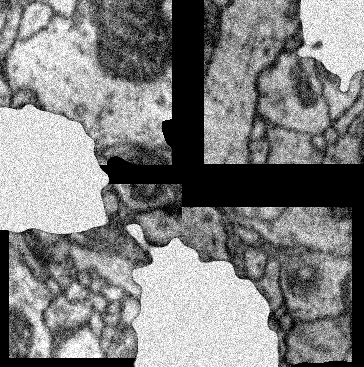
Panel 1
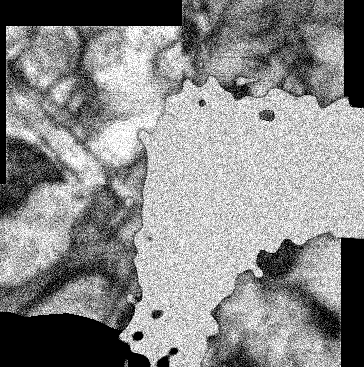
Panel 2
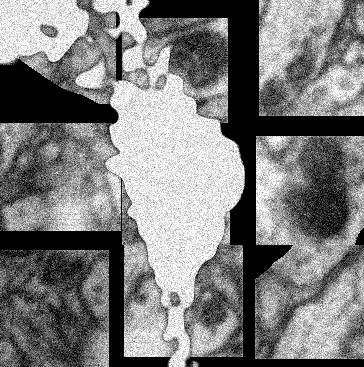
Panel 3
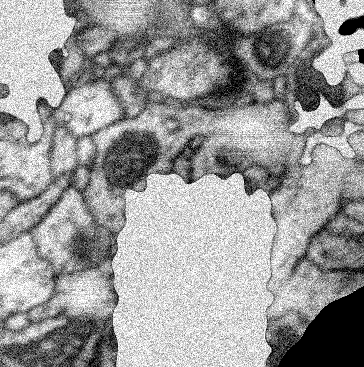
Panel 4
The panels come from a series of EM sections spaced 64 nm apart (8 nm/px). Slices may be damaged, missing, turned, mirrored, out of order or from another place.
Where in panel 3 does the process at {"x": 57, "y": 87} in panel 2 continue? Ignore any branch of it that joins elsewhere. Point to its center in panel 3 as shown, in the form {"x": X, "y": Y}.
{"x": 100, "y": 200}

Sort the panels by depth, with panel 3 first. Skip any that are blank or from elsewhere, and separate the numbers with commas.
3, 1, 4, 2

